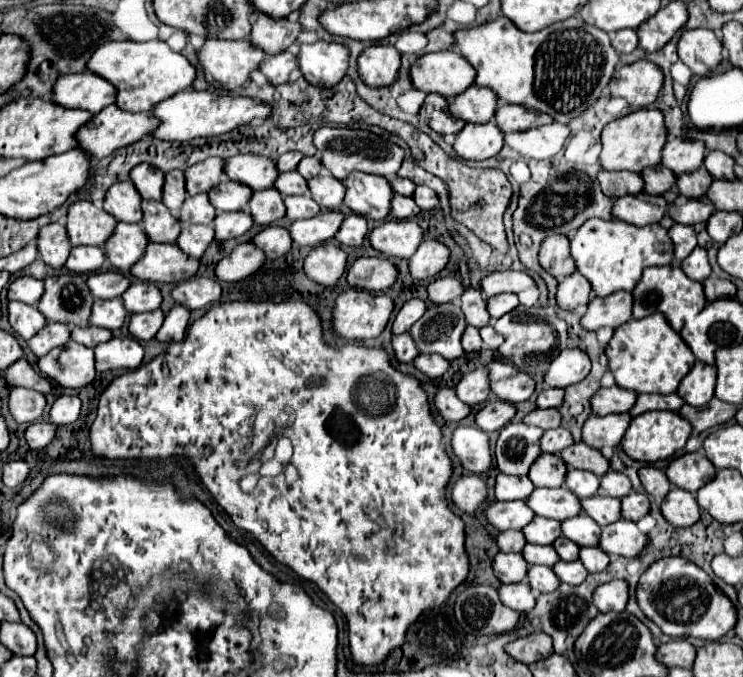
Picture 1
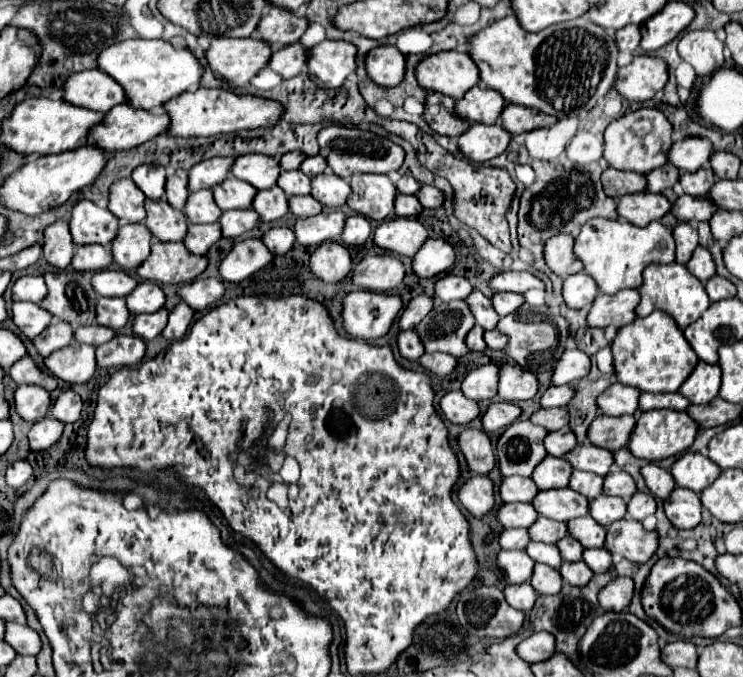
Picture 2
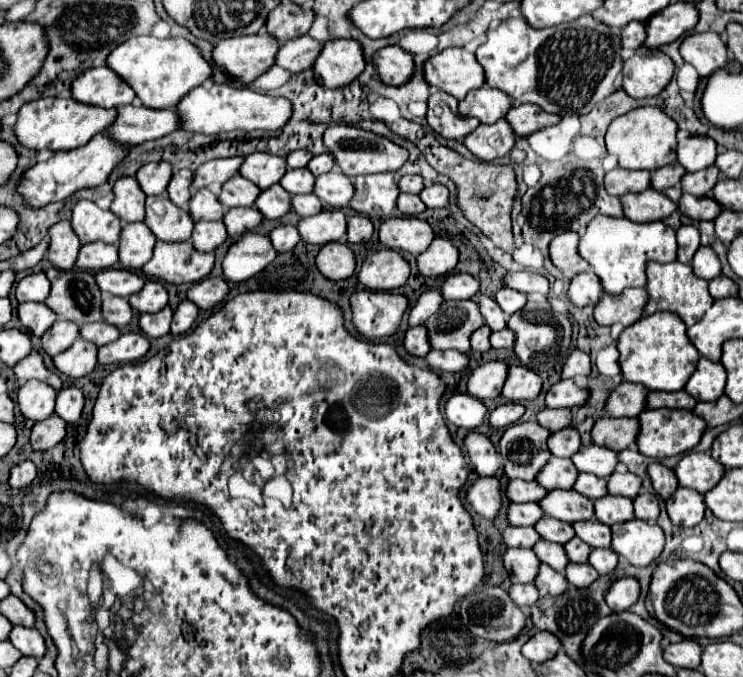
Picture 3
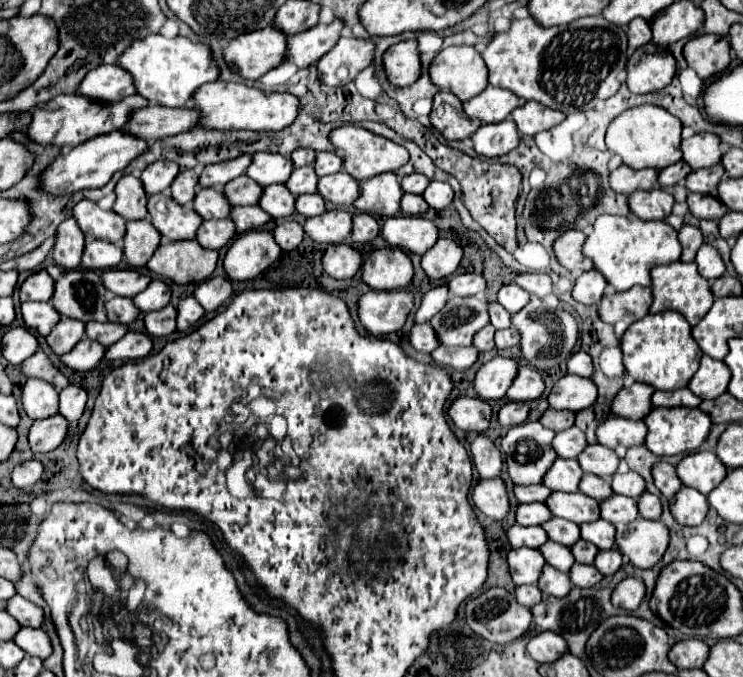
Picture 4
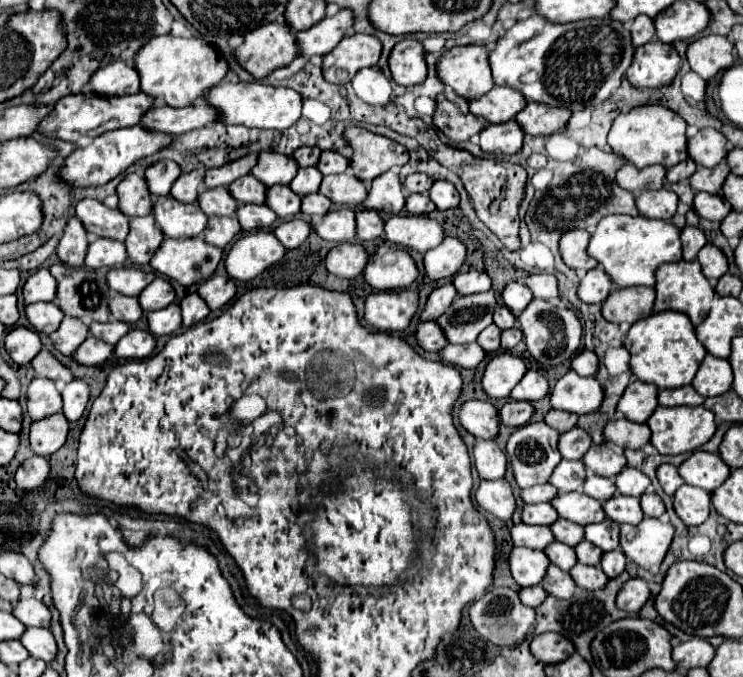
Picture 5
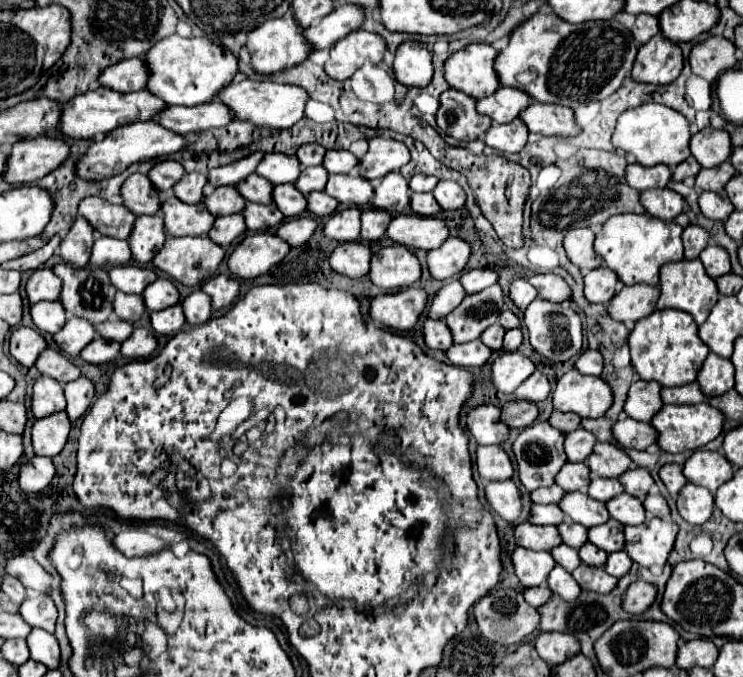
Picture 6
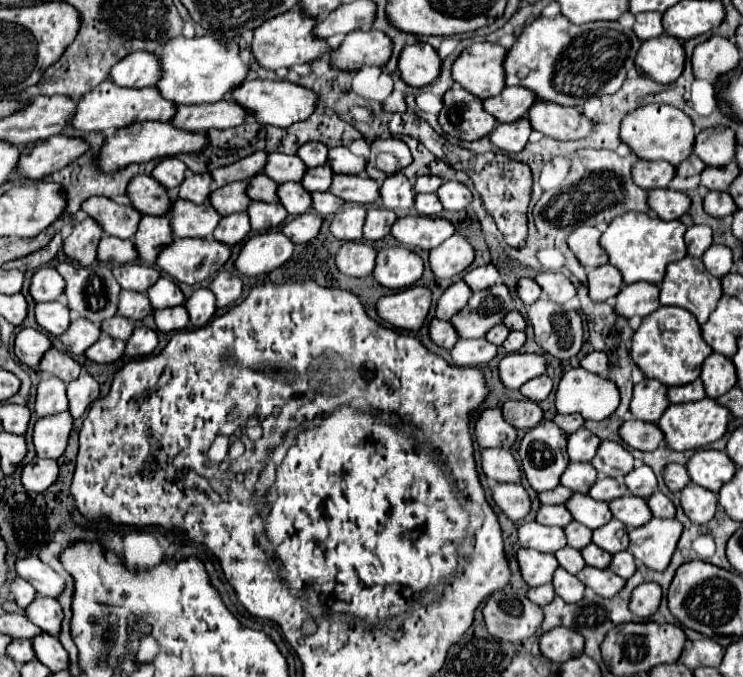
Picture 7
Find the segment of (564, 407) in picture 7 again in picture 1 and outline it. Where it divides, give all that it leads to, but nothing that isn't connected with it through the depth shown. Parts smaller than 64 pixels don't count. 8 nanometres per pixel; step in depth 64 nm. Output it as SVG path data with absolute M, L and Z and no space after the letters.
M546 388L538 394L536 398L536 406L538 408L558 408L558 404L562 404L562 388Z

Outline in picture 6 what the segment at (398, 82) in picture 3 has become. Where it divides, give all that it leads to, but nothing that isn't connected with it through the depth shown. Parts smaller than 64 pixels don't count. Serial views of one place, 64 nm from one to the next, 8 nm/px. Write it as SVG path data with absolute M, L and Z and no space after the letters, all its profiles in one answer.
M402 42L394 58L394 76L404 86L424 88L434 74L432 54L422 42Z

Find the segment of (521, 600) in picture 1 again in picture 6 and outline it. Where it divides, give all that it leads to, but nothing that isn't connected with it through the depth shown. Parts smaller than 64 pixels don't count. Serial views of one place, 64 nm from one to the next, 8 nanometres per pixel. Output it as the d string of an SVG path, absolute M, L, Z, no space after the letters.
M544 584L524 590L524 600L534 608L540 608L542 604L546 604L546 600L550 600L550 596L552 596L552 592Z

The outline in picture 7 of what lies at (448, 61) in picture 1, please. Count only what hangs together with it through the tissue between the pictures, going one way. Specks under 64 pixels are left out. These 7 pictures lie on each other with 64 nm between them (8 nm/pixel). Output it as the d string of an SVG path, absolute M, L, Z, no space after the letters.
M474 42L452 62L452 80L478 98L496 96L504 88L502 56L506 50L490 42Z

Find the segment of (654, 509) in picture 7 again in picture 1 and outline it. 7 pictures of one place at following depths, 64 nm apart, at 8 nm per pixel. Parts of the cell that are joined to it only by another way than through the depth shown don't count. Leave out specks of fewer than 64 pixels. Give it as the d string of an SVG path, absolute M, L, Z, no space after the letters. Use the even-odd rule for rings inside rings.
M630 492L626 498L622 498L622 518L636 522L648 512L650 512L650 502L648 502L646 494ZM632 516L636 516L636 518L632 518Z

